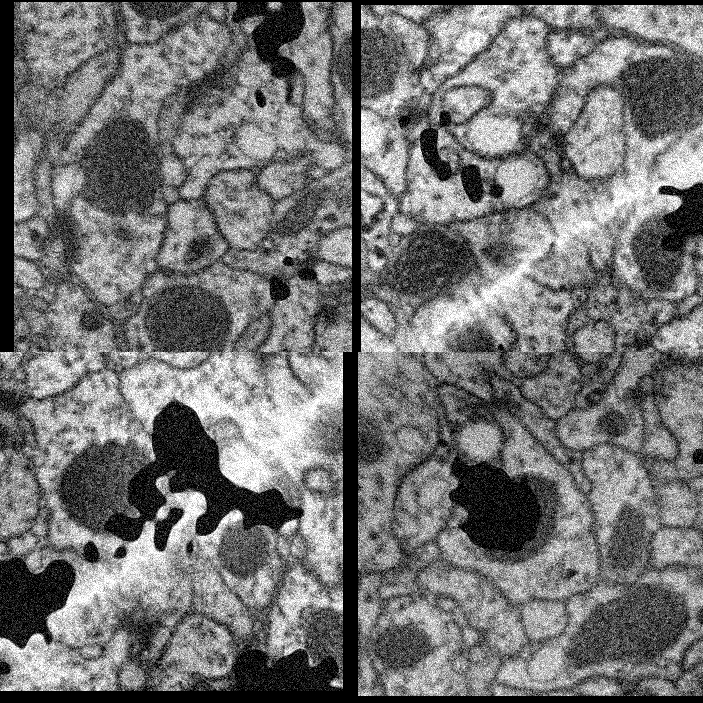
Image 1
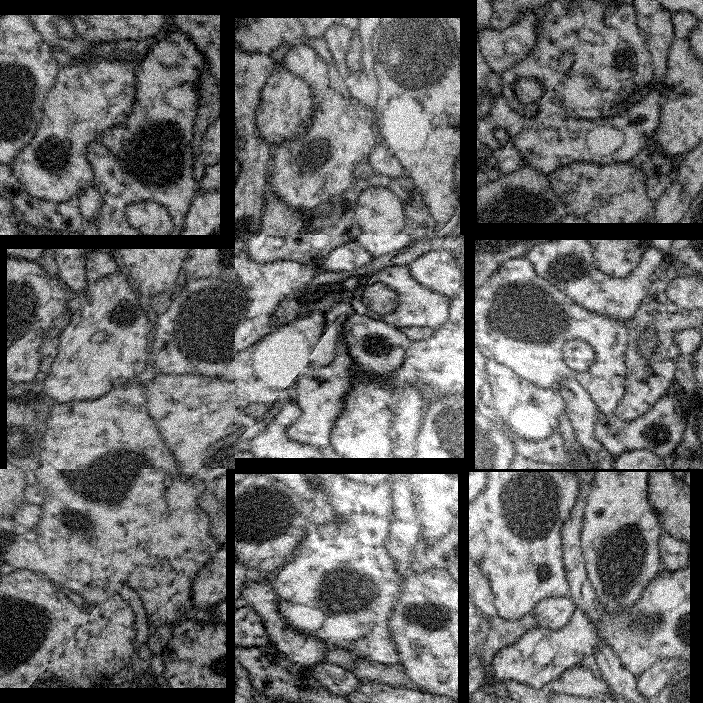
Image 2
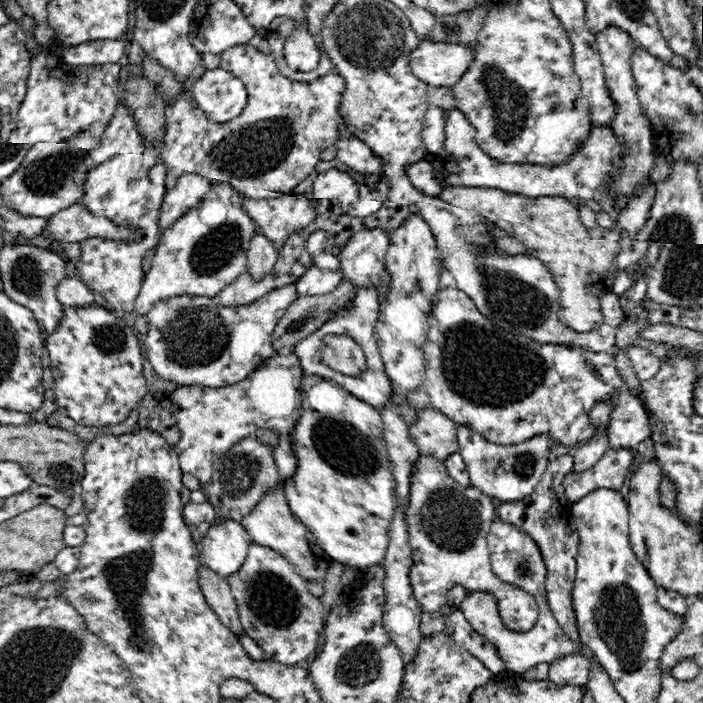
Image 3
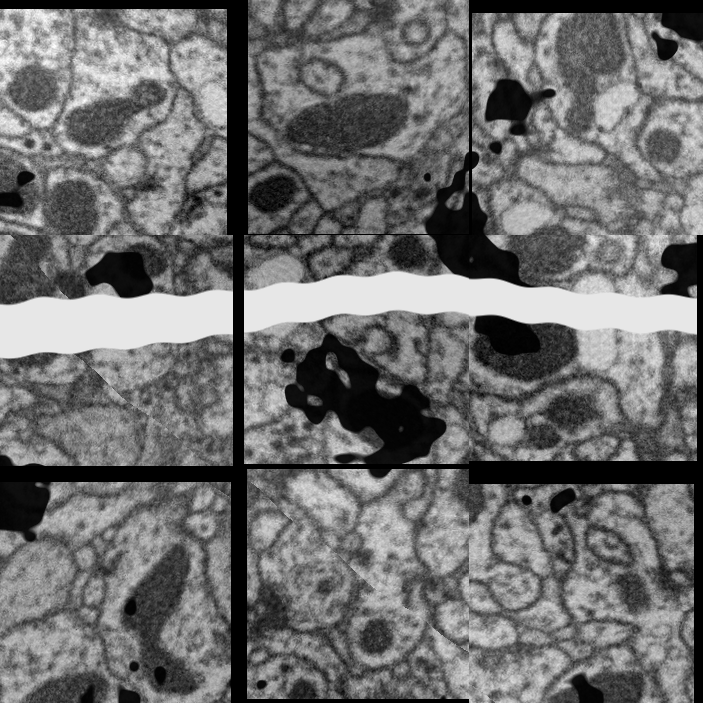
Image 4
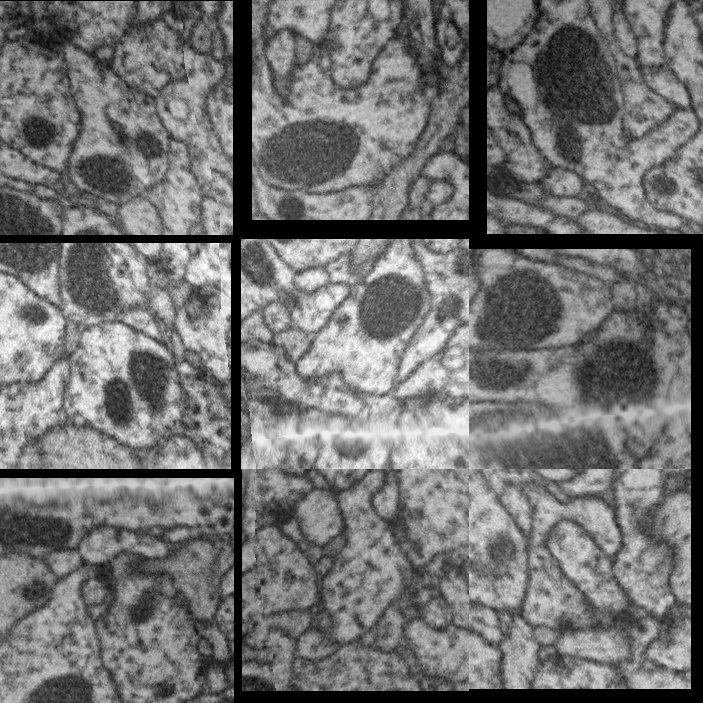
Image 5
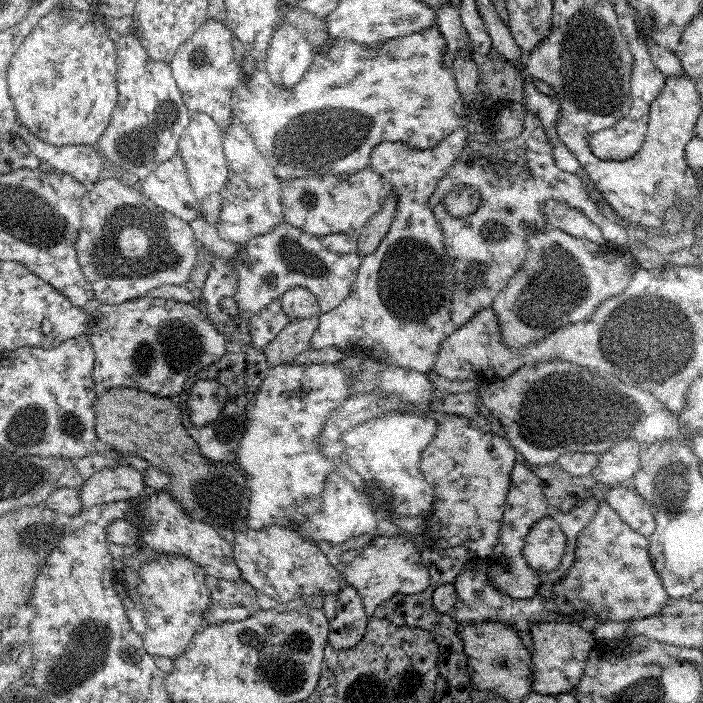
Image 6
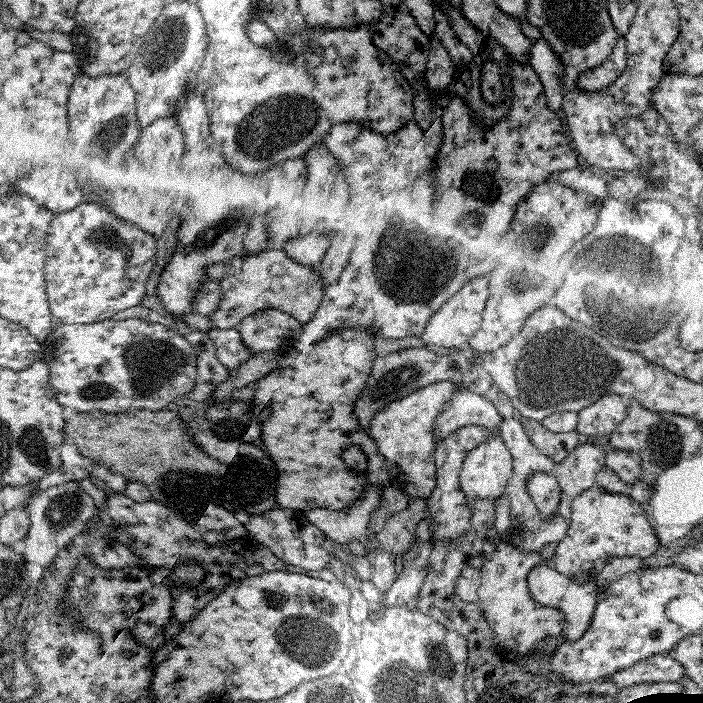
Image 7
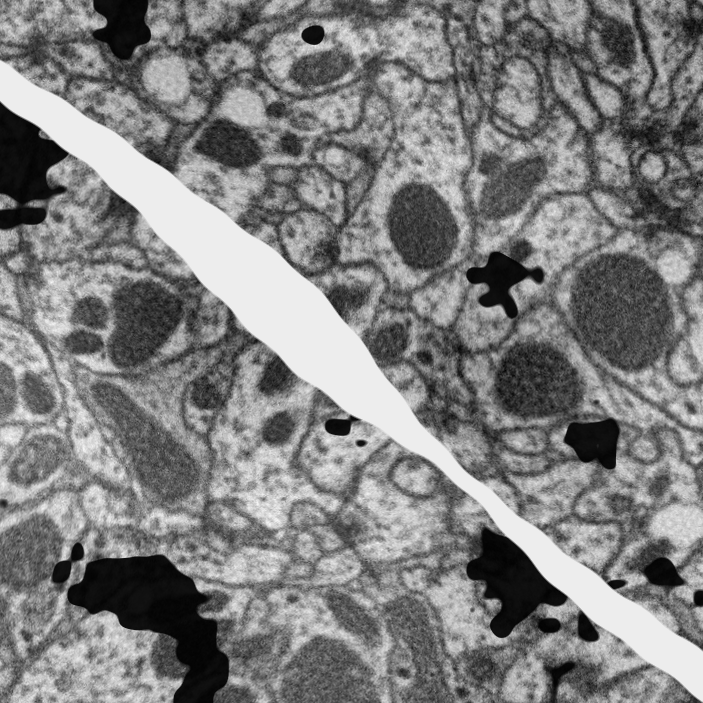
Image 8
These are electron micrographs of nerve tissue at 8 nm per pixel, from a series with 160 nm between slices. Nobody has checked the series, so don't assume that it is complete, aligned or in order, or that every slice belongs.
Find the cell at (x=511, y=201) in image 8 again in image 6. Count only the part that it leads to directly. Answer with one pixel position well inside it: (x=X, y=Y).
(x=515, y=177)

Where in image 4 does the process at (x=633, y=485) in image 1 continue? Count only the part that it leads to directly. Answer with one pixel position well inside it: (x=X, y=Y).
(x=639, y=594)

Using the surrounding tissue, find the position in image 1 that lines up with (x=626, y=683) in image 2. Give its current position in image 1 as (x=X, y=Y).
(x=645, y=680)

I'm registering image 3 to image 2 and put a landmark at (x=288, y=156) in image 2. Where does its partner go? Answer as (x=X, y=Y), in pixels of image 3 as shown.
(x=241, y=147)

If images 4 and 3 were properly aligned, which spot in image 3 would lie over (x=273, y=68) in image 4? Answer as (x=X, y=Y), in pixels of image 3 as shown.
(x=178, y=92)

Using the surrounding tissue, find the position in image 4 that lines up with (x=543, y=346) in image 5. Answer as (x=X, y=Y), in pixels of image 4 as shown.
(x=563, y=278)

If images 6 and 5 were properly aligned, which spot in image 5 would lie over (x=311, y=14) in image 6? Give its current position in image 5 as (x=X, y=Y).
(x=303, y=30)

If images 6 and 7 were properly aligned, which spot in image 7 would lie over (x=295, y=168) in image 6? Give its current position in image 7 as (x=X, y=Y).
(x=251, y=162)

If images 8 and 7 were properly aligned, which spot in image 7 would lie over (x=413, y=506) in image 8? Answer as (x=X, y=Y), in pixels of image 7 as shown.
(x=471, y=500)

